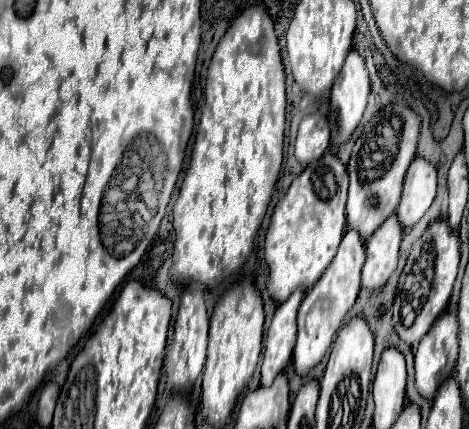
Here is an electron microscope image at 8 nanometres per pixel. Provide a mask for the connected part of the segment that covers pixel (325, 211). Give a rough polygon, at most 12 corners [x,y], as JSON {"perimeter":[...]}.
{"perimeter":[[327,151],[275,205],[267,289],[309,291],[345,233],[345,165]]}

